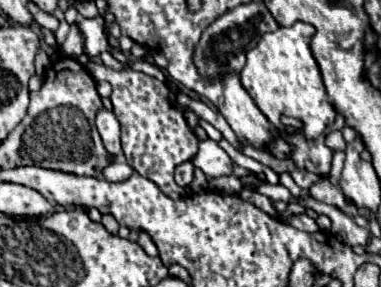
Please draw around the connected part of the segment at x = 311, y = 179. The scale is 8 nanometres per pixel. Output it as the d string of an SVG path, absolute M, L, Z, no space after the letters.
M294 170L292 172L292 178L294 178L294 182L300 186L300 188L310 188L314 182L318 182L322 176L316 176L314 172L308 172L308 170Z

